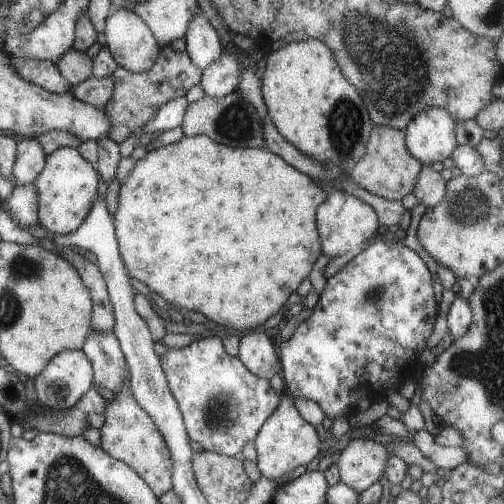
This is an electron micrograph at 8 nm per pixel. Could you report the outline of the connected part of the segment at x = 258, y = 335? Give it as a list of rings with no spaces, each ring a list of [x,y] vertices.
[[[260,328],[247,332],[241,338],[236,358],[258,378],[270,380],[281,372],[277,352],[264,330]]]

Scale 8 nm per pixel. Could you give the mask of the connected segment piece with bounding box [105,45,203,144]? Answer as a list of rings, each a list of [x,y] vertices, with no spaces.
[[[169,45],[162,46],[160,57],[150,70],[132,73],[125,68],[118,67],[111,77],[113,89],[111,98],[105,106],[105,114],[111,120],[107,137],[121,144],[131,132],[139,130],[149,118],[152,118],[161,104],[186,94],[192,86],[197,85],[202,73],[203,71],[192,63],[186,51],[175,52]]]

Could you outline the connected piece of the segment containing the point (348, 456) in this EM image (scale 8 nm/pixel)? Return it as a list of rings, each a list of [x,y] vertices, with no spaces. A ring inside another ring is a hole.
[[[363,437],[350,440],[335,460],[340,482],[357,493],[376,482],[386,464],[384,445]]]

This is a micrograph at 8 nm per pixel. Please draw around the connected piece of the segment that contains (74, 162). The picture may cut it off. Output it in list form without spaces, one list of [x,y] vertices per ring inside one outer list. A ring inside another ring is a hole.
[[[69,147],[57,148],[45,156],[45,164],[35,181],[37,194],[38,223],[53,235],[73,233],[85,216],[89,213],[93,200],[97,197],[97,173],[87,160],[84,160],[76,149]]]

